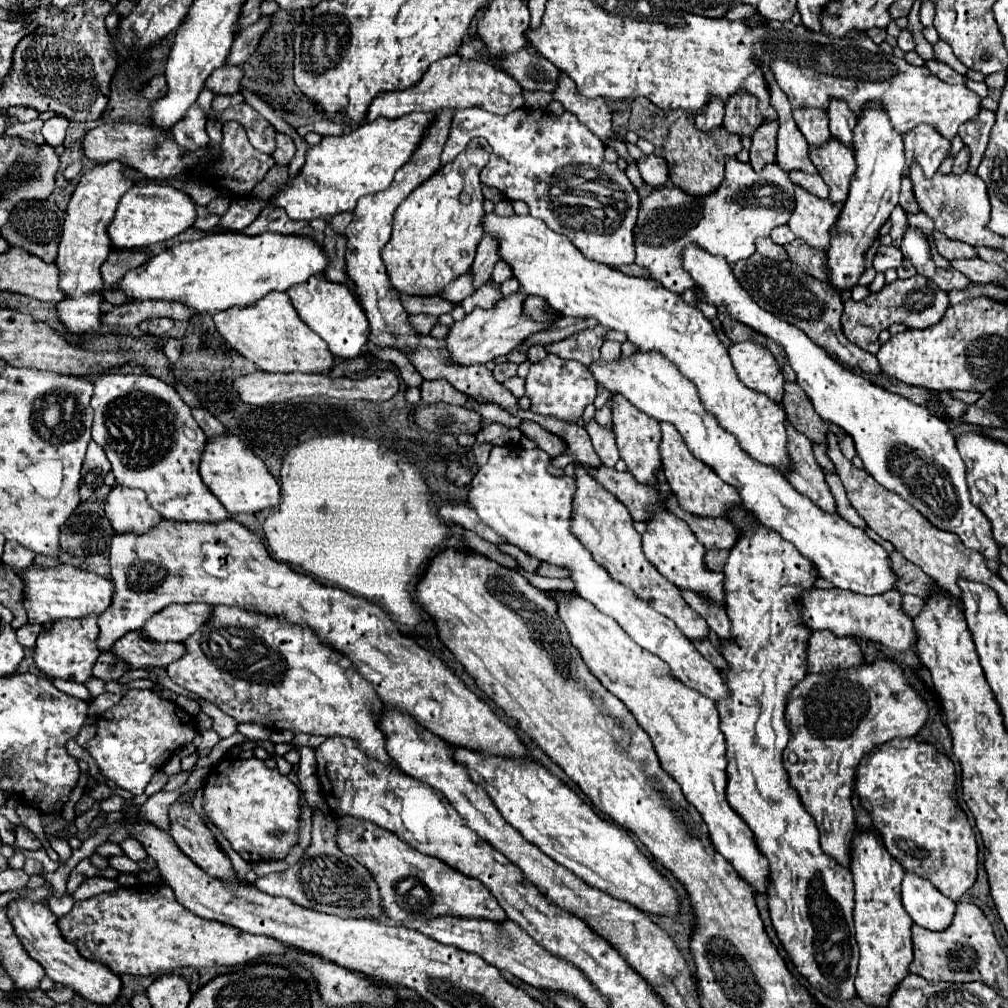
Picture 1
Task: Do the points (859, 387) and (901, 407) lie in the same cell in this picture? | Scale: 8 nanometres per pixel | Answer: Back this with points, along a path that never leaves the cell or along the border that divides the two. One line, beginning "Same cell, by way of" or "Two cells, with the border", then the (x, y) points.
Same cell, by way of (877, 409)

